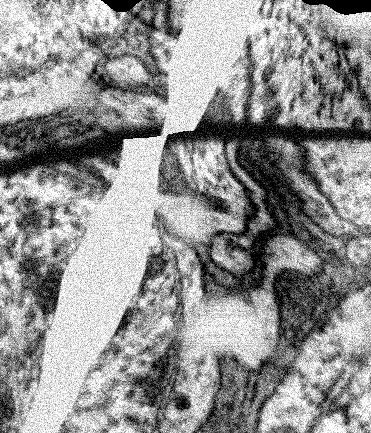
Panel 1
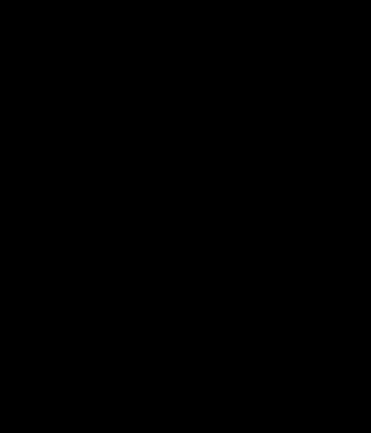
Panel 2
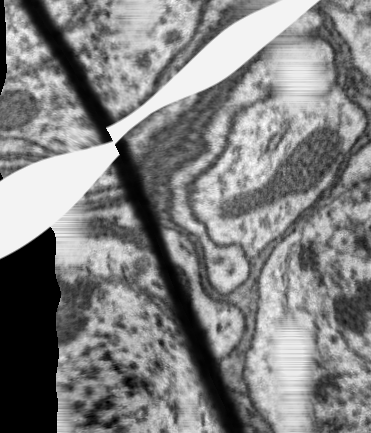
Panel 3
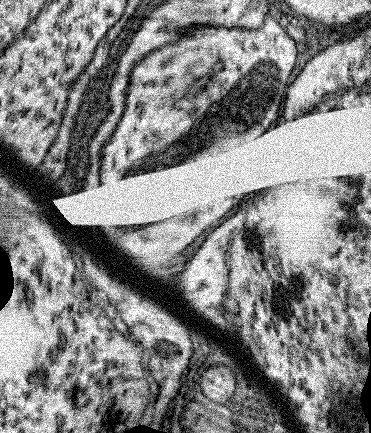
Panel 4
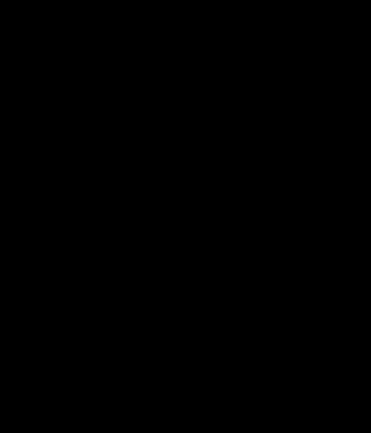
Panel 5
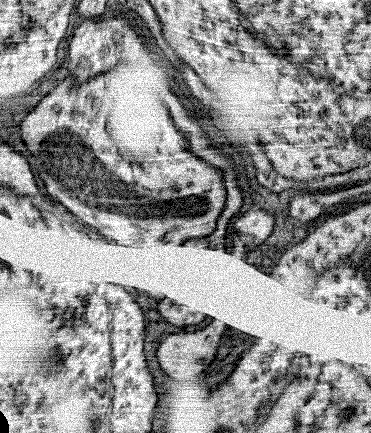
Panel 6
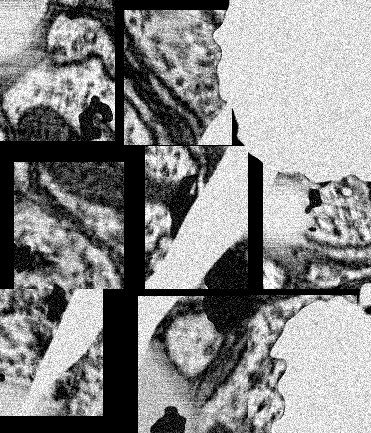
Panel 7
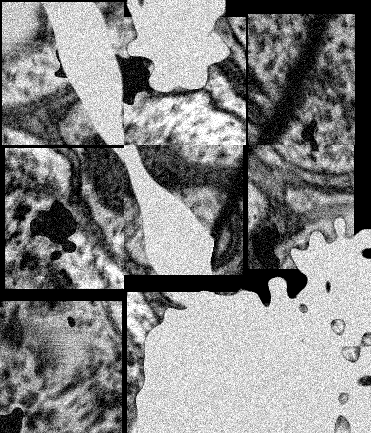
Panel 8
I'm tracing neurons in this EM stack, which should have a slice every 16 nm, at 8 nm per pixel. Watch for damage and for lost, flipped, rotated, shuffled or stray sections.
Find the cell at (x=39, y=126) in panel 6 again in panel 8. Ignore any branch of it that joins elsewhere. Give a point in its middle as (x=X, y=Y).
(x=204, y=170)

